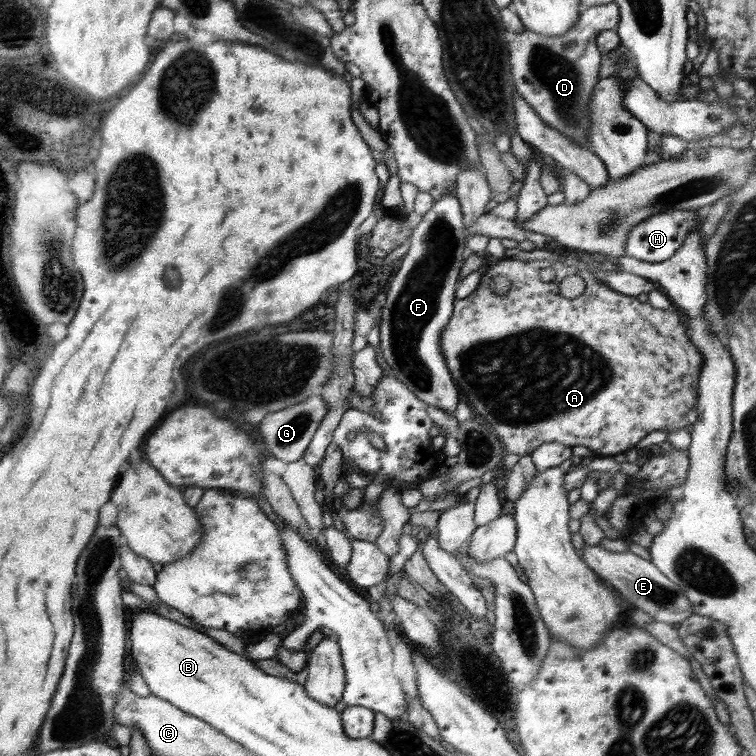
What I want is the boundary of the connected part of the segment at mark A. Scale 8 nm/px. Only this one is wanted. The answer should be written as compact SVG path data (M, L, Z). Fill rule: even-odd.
M506 257L490 267L488 271L484 270L480 284L473 294L464 299L455 300L452 317L442 330L439 343L454 382L473 407L475 421L496 434L506 453L518 454L521 457L531 455L536 448L545 443L559 443L572 448L584 446L596 456L615 456L635 448L645 436L648 436L648 433L655 430L670 433L685 427L689 428L691 423L686 419L686 414L696 406L699 376L704 368L704 357L687 335L687 324L684 323L684 318L677 309L652 308L649 303L642 304L636 297L622 295L612 290L584 267L579 265L573 267L546 259L524 262ZM543 268L552 268L556 272L556 279L548 283L541 281L539 274ZM499 274L505 276L511 284L506 294L494 294L495 292L491 289L493 278ZM572 274L580 275L586 282L586 287L582 296L568 300L559 294L559 286L566 276Z

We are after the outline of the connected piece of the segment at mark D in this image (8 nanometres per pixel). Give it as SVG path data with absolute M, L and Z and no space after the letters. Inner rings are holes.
M612 1L581 12L567 34L542 36L524 28L513 34L509 44L511 75L517 93L550 128L586 148L589 148L587 134L591 127L589 104L592 89L600 79L599 68L603 57L596 41L602 30L614 30L618 23L619 8Z

